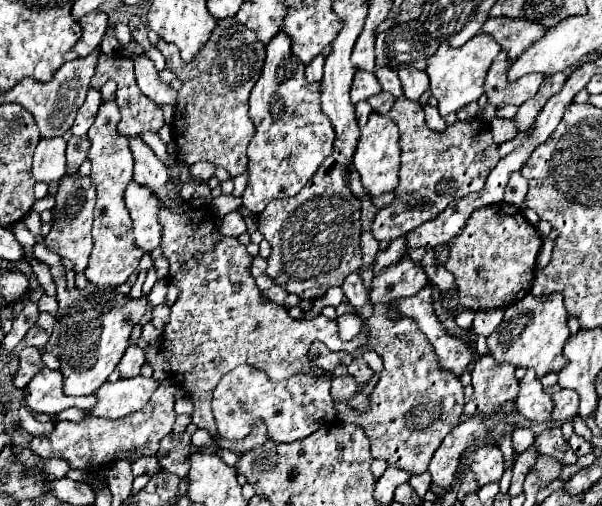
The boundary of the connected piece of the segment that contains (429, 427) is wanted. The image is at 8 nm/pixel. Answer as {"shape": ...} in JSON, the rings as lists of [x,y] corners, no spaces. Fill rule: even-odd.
{"shape":[[[376,304],[374,316],[366,320],[366,326],[370,328],[370,348],[384,360],[384,372],[370,396],[372,410],[362,414],[348,406],[348,400],[356,394],[356,382],[352,376],[332,378],[332,396],[338,410],[336,420],[340,424],[360,424],[370,438],[374,458],[384,458],[390,466],[420,474],[428,468],[446,434],[460,422],[466,404],[464,386],[460,384],[460,378],[438,366],[432,344],[422,336],[422,330],[414,320],[390,320],[386,316],[386,306]]]}

